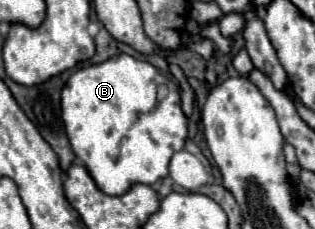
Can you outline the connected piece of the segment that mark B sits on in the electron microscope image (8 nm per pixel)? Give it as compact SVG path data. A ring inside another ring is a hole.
M127 54L115 56L103 64L77 70L61 92L63 122L73 152L87 166L95 184L109 196L123 196L133 184L155 184L167 176L171 154L181 150L187 140L187 118L181 110L177 84L163 76L153 64L135 60ZM167 84L167 96L157 98L157 86Z

